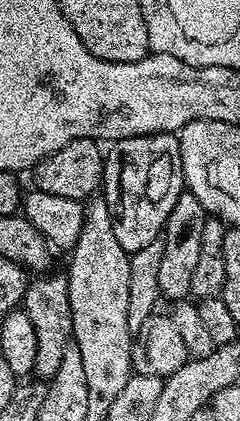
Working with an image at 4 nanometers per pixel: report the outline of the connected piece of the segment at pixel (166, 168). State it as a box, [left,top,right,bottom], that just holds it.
[108,134,184,255]

